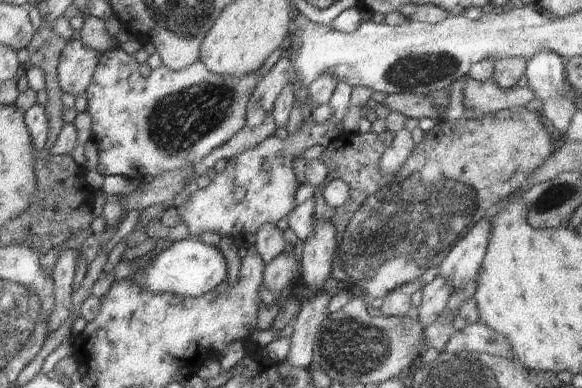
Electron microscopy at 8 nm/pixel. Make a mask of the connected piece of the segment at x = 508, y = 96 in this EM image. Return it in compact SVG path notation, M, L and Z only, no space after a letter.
M469 78L463 87L463 106L486 115L513 106L525 107L531 100L536 100L531 88L515 87L507 92L499 88L493 78L487 81Z

